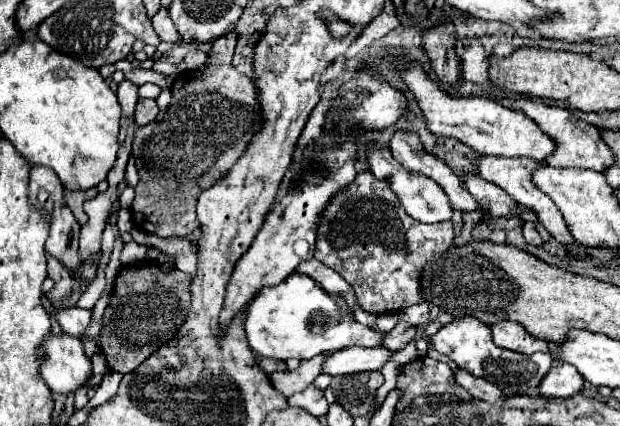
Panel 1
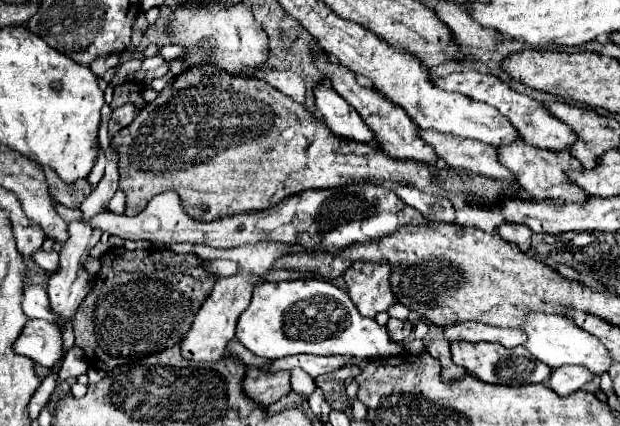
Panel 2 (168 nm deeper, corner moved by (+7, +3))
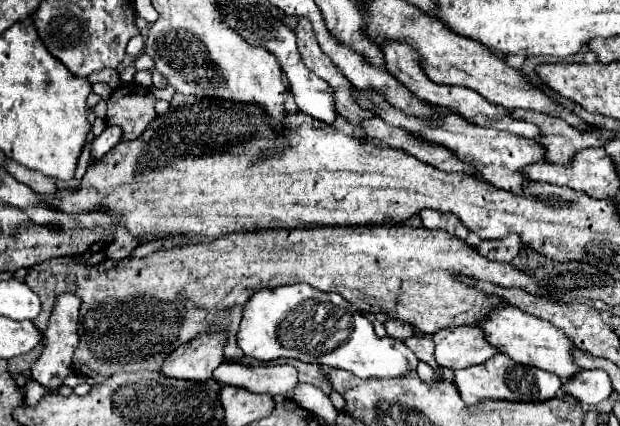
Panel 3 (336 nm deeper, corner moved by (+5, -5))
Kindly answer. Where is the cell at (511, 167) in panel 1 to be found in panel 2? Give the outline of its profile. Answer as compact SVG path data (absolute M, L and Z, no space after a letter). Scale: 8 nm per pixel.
M419 130L417 136L429 144L437 158L445 160L451 168L465 168L477 174L487 174L489 178L503 178L515 182L505 166L495 162L495 148L479 140L465 140L459 136L443 134L437 130Z

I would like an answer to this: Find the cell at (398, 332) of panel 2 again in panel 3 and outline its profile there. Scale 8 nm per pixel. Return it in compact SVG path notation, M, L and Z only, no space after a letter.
M387 320L385 328L387 328L387 336L391 336L395 340L401 340L401 342L405 342L407 338L411 338L413 332L415 332L411 324L401 322L401 320Z

